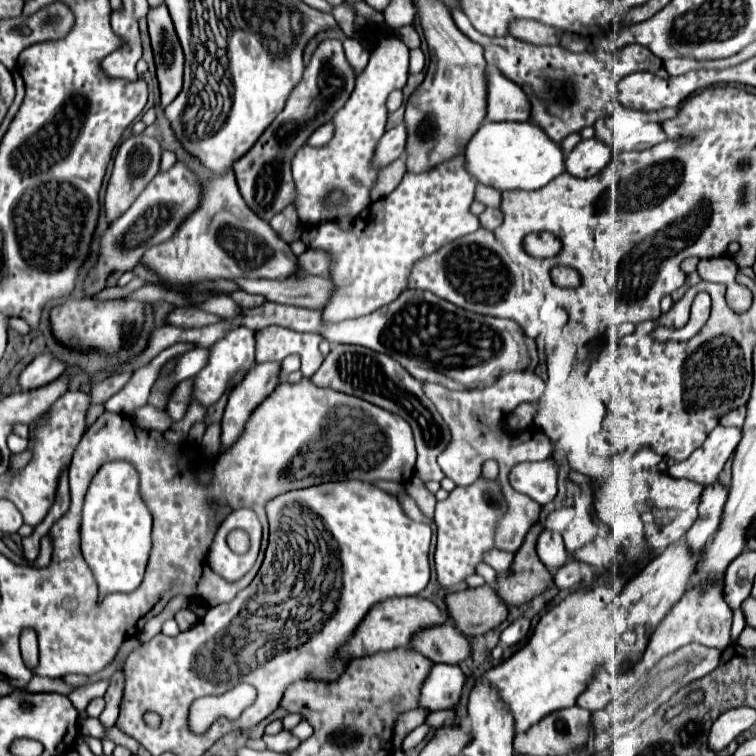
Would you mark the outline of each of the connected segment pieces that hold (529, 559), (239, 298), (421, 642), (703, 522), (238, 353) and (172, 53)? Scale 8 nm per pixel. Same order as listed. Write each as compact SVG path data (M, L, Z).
M534 525L526 533L524 545L516 551L514 561L510 565L510 571L508 573L498 573L496 595L506 605L524 605L534 595L546 591L546 587L550 585L552 575L540 563L536 551L534 551L536 535L540 533L540 529L542 529L542 525Z
M236 291L236 293L232 293L232 297L234 297L234 301L236 301L240 307L244 307L244 309L258 307L258 305L266 303L264 295L248 295L248 293L244 293L244 291Z
M452 621L422 627L412 635L410 647L420 651L434 663L458 665L462 659L470 655L468 639L454 627Z
M716 481L712 485L704 487L704 491L700 495L700 505L698 505L698 519L686 535L686 543L694 551L700 551L706 545L708 537L718 531L726 499L728 499L728 487L726 485Z
M236 327L230 333L226 333L224 339L216 341L210 347L208 365L196 375L192 399L198 399L204 407L210 407L212 403L216 403L220 399L220 395L224 393L224 389L232 381L232 377L240 371L248 371L252 365L254 365L254 331L248 331L244 327Z
M166 5L150 9L148 29L150 29L150 37L152 37L162 105L168 105L180 93L180 87L182 87L184 53L182 53L180 41L176 39L176 31L174 31Z

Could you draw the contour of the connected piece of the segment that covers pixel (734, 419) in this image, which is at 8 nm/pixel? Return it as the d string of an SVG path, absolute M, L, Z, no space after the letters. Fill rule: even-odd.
M740 407L740 409L734 409L734 411L726 413L720 419L720 425L724 425L724 427L742 427L744 419L746 419L746 407Z

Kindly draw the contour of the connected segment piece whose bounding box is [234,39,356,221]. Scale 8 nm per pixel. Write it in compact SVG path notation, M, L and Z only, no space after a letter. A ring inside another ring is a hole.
M326 39L318 45L312 61L306 65L302 81L294 87L284 111L272 121L272 125L262 133L258 143L234 165L234 175L240 193L248 207L256 211L262 219L270 221L272 215L280 213L296 197L296 185L292 181L292 159L296 151L306 145L308 137L324 123L332 121L332 115L342 109L350 93L354 91L356 75L348 65L342 43L336 39Z

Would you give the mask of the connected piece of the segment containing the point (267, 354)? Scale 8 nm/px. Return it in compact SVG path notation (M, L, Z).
M271 325L256 331L256 359L264 361L282 361L290 353L298 353L302 359L302 375L312 377L324 357L318 351L318 343L322 341L316 333L298 333L284 327Z

